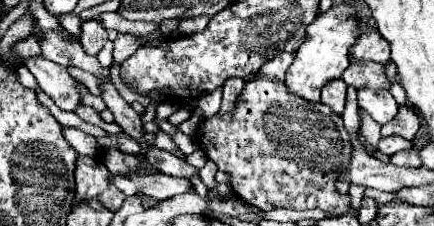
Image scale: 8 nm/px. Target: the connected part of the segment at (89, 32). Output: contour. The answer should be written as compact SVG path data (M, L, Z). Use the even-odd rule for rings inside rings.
M87 20L81 24L81 38L79 42L83 44L85 52L89 56L97 56L99 50L103 48L103 44L107 42L107 30L101 26L99 20Z

